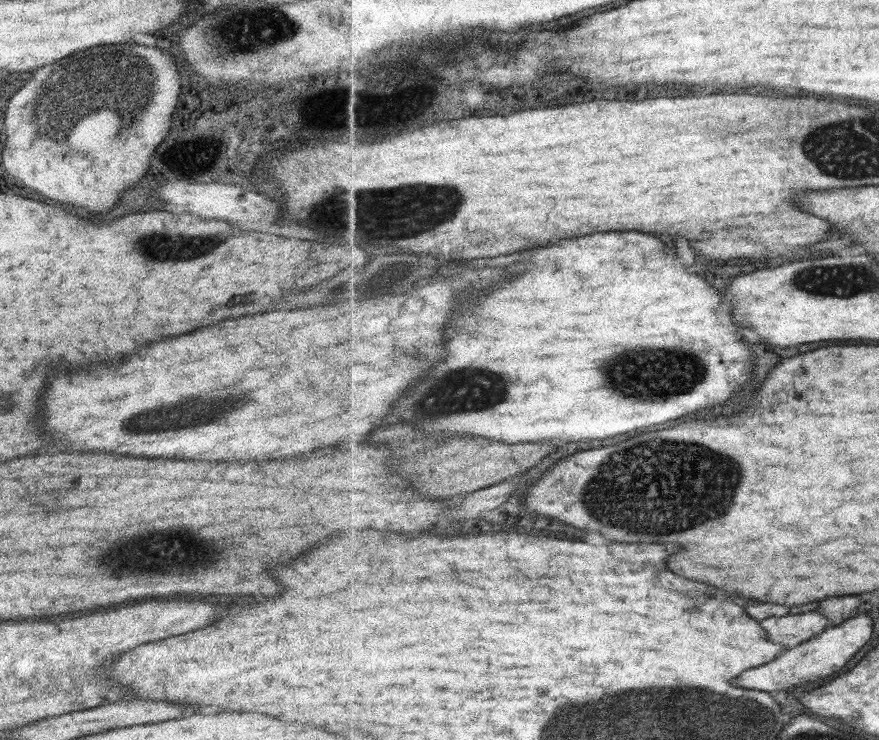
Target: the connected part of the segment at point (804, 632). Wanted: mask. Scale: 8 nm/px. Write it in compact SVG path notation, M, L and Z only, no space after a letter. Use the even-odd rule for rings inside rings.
M818 610L771 617L761 621L761 626L767 631L769 639L783 645L787 650L800 646L801 642L807 642L809 638L821 634L829 624L831 619Z

